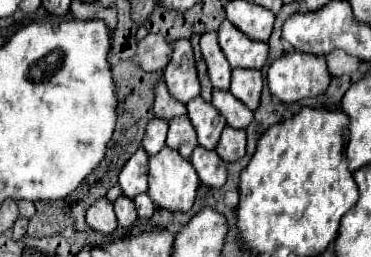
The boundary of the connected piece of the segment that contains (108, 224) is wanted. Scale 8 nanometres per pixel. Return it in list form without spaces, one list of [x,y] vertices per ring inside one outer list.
[[[100,198],[96,200],[86,214],[86,222],[92,230],[98,230],[102,234],[112,234],[118,226],[116,214],[114,214],[114,206],[110,204],[108,198]]]

